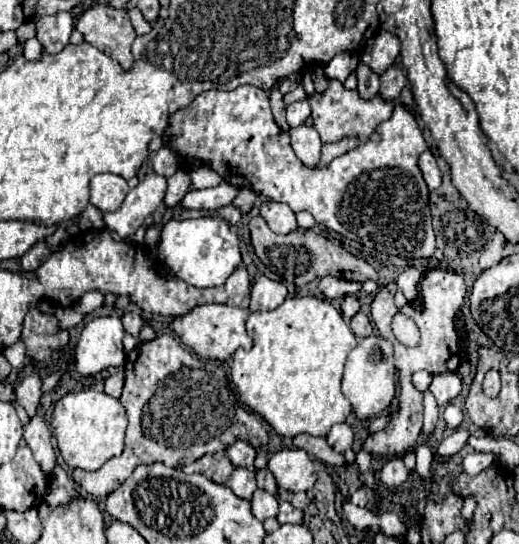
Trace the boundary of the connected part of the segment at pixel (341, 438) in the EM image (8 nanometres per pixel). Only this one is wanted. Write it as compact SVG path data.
M339 423L339 425L333 425L329 435L327 435L327 443L337 451L337 453L345 453L351 443L353 443L353 431L347 423Z

